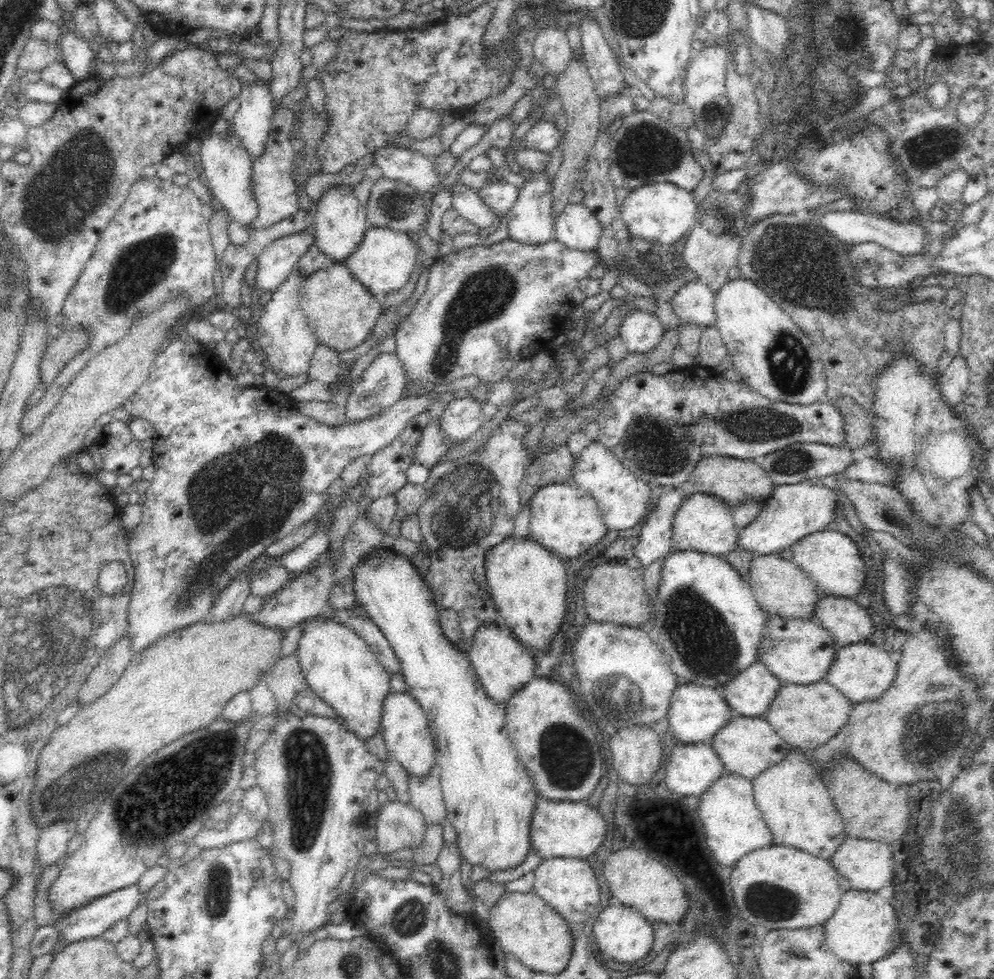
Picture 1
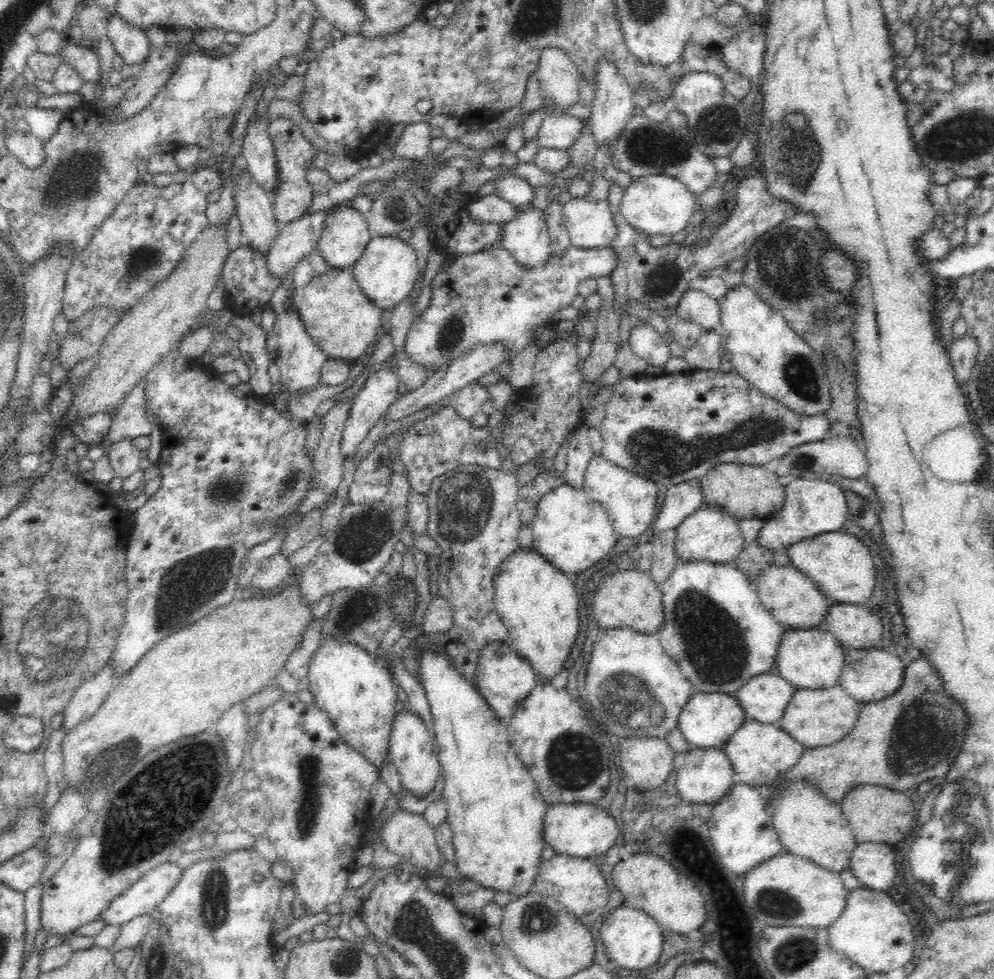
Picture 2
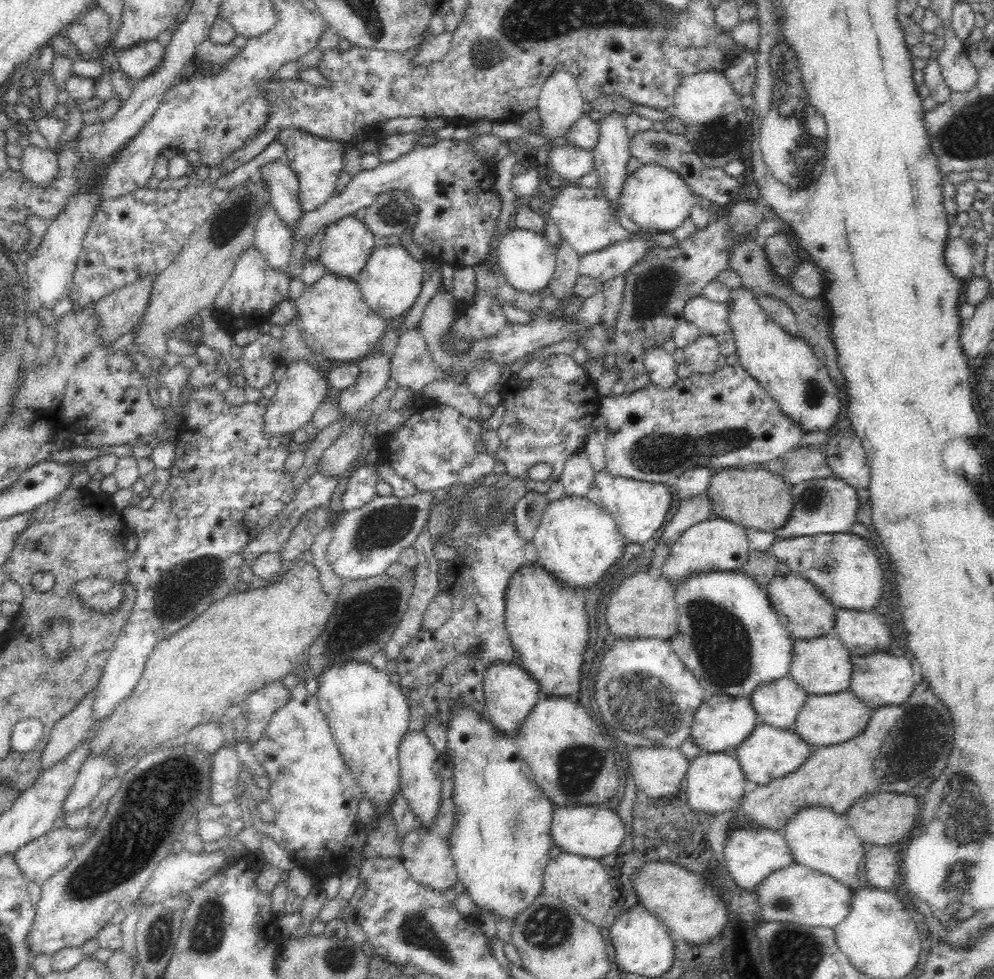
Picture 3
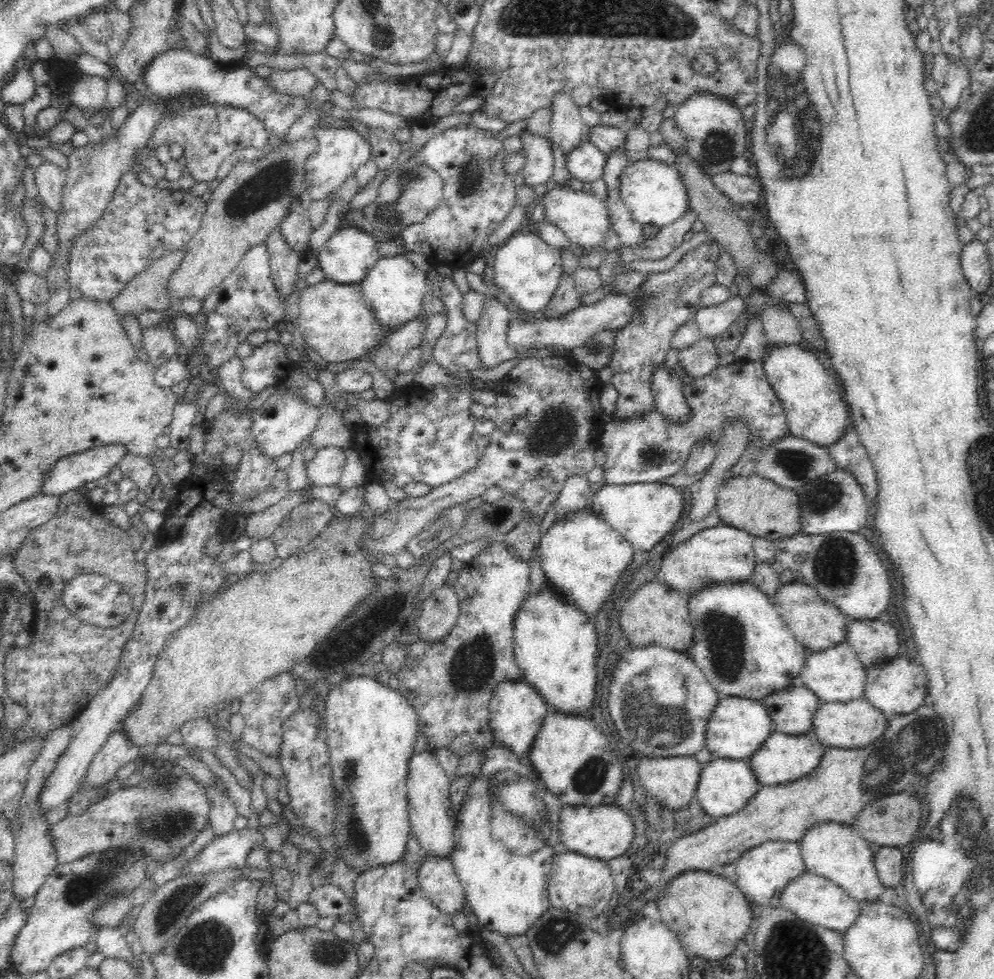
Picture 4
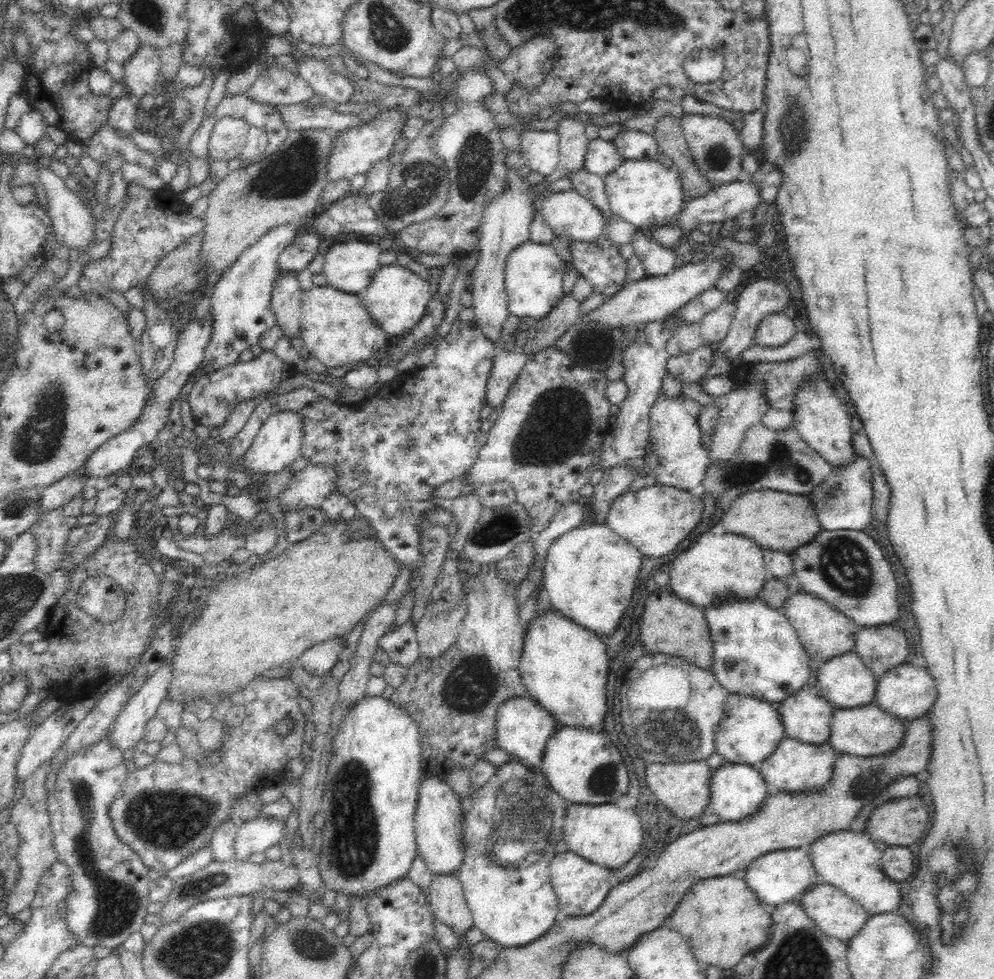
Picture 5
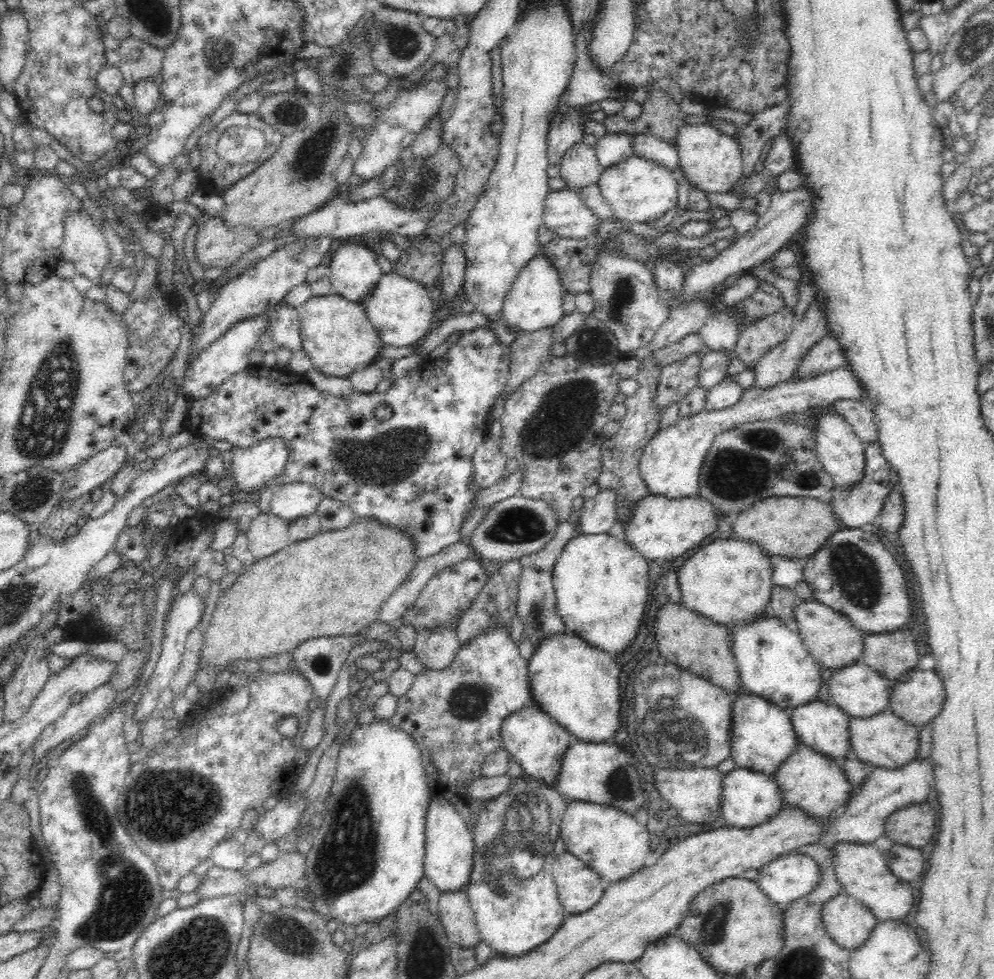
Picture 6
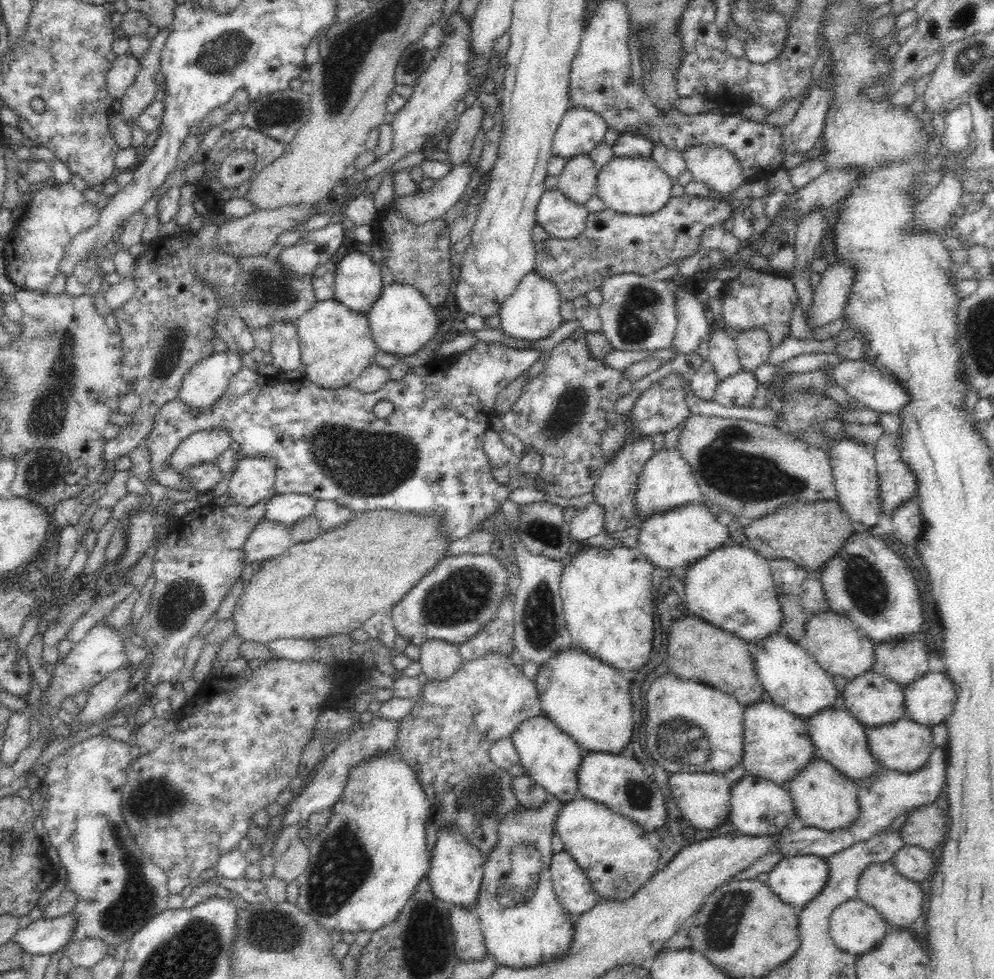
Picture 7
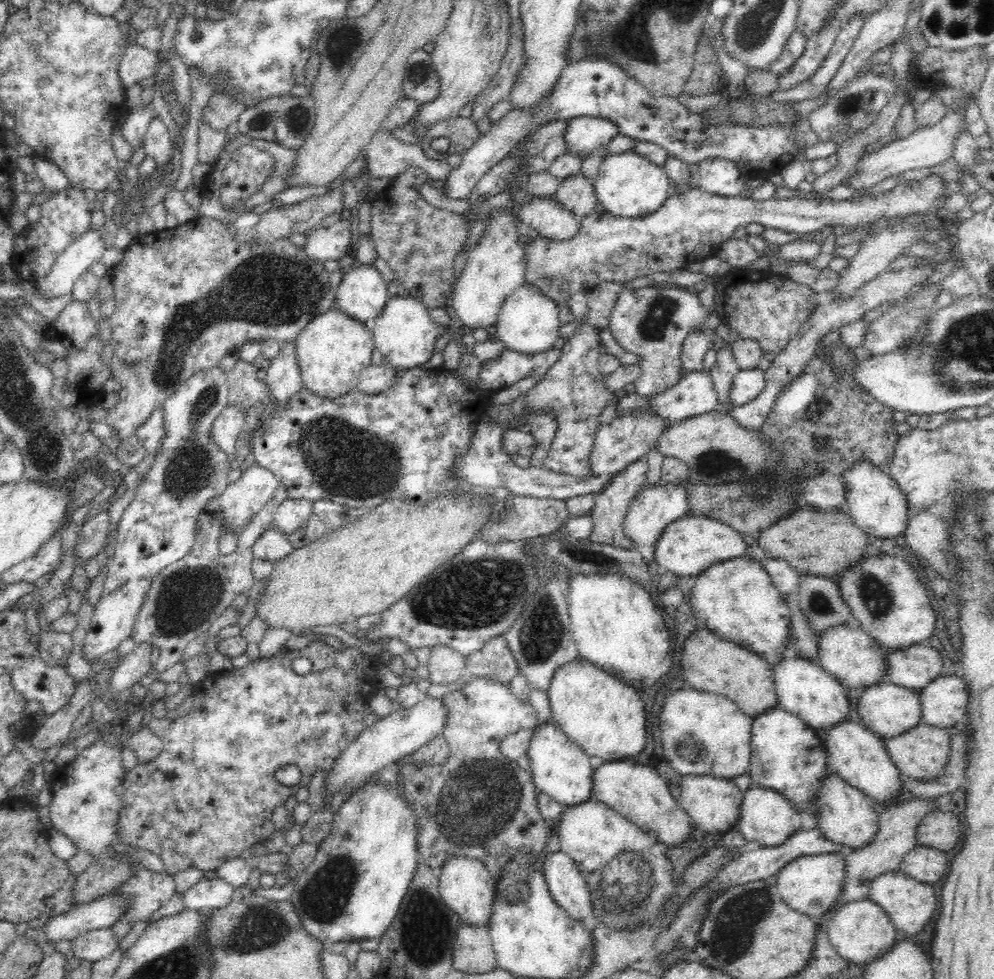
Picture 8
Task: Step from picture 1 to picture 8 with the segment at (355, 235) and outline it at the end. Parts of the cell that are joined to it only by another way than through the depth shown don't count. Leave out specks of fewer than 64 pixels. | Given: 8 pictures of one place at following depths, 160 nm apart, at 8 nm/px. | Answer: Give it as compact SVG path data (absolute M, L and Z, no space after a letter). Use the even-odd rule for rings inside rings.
M355 262L339 282L335 308L371 325L388 300L386 287L373 264Z

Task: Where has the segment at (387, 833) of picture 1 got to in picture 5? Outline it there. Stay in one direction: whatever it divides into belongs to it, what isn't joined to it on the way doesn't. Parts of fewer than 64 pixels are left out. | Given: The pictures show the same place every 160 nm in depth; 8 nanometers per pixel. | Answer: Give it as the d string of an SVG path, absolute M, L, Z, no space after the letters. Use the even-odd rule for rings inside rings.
M457 874L435 875L427 897L437 922L450 926L454 933L466 933L473 925L473 916Z

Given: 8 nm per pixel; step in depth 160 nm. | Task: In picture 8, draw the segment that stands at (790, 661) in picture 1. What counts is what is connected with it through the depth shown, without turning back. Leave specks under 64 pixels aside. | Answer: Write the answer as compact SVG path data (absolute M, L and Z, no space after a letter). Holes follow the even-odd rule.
M886 679L863 688L860 696L856 698L855 706L859 714L859 722L881 738L894 738L896 734L902 734L904 730L910 730L912 726L920 723L918 692L890 683Z

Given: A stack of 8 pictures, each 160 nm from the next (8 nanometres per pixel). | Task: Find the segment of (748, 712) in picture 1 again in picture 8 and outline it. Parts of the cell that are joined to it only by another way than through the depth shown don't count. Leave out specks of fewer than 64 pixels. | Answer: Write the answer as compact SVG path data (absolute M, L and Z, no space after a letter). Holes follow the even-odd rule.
M846 720L817 730L826 749L826 772L834 772L850 786L864 791L870 800L890 804L900 796L900 778L896 765L892 764L884 741L859 721Z

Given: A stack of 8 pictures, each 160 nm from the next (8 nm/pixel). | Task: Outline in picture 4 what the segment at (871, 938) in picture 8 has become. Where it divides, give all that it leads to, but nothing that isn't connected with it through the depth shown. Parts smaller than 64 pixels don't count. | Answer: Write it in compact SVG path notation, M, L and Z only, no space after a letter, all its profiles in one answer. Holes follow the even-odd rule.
M807 872L790 880L784 889L778 894L778 908L784 908L788 912L802 920L814 925L819 925L835 932L844 932L858 919L863 902L855 900L830 880Z

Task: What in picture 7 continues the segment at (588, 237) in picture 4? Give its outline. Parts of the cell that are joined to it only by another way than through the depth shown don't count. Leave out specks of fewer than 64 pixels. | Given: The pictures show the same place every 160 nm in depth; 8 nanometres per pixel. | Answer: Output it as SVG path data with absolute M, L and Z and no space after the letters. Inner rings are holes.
M556 188L555 190L546 190L542 193L536 209L536 222L546 229L550 237L571 239L583 233L588 215L589 212L585 204L574 202Z

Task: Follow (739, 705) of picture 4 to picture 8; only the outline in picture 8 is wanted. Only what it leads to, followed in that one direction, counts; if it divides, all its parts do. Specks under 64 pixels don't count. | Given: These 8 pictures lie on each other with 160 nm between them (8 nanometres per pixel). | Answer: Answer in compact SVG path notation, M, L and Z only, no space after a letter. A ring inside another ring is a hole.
M777 706L768 708L752 720L750 748L752 752L747 772L751 784L777 790L794 802L800 811L812 812L814 801L810 798L818 790L820 778L828 773L824 769L826 749L817 730L784 709Z

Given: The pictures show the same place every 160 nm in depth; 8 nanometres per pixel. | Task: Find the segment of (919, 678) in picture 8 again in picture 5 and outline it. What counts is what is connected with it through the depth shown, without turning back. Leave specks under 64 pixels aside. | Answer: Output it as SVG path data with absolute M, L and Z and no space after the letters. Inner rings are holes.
M854 625L853 641L853 650L875 677L907 663L908 640L896 626Z

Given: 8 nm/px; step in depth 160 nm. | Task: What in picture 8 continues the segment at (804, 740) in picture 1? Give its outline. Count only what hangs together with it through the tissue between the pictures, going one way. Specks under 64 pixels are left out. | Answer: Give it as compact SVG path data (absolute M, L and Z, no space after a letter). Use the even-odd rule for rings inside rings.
M922 722L912 726L910 730L904 730L902 734L896 734L894 738L883 737L884 748L888 751L888 757L896 770L904 777L918 780L930 780L944 770L944 762L948 760L948 744L950 744L948 729L930 726Z

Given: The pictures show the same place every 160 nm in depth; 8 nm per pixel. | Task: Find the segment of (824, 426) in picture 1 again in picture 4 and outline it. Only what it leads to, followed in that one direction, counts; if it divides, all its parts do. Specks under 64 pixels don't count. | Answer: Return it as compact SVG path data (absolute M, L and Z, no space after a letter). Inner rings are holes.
M736 360L720 365L706 377L694 378L683 386L683 394L690 411L684 423L666 419L653 406L644 415L628 419L614 417L612 422L605 424L600 434L601 445L606 450L606 463L603 464L605 484L658 482L674 476L686 464L696 446L706 442L717 445L722 438L723 426L734 422L745 422L751 435L748 446L752 437L758 437L762 450L790 434L786 414L765 378L760 361Z

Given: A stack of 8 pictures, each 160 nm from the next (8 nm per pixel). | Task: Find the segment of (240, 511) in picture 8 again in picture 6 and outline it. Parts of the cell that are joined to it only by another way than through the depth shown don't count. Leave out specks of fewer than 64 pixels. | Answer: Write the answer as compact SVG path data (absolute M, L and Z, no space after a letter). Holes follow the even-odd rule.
M269 437L249 448L232 450L231 474L244 498L254 498L266 482L282 475L288 464L288 443L280 437Z

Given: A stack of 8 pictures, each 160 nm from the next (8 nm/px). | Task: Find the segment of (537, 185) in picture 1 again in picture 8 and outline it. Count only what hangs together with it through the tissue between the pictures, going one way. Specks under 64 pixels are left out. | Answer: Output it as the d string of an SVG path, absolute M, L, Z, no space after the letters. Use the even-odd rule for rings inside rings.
M524 282L512 294L509 294L500 309L496 324L496 334L505 348L518 352L536 353L552 349L559 337L561 322L559 304L548 298L537 286Z

